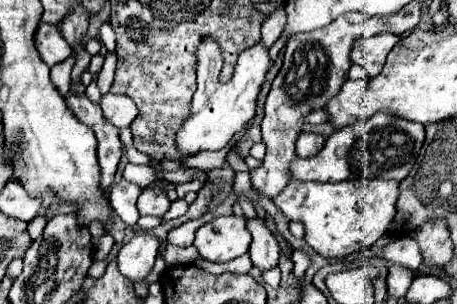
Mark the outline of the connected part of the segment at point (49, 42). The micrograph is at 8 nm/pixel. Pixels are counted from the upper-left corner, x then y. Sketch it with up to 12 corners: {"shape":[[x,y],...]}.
{"shape":[[38,24],[34,44],[48,66],[72,54],[62,32]]}

